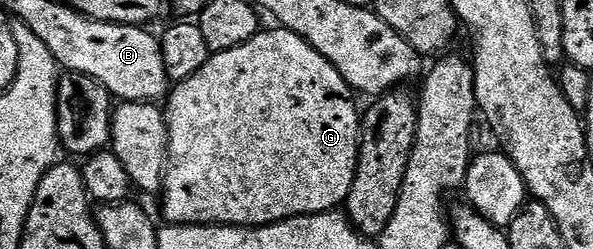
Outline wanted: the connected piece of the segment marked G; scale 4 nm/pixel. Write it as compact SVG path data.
M283 27L265 28L259 33L255 33L250 39L246 39L246 43L242 43L238 47L230 47L230 51L222 51L221 53L211 54L208 62L198 71L194 71L194 75L190 75L190 79L185 81L177 81L171 86L170 92L167 94L166 102L163 106L164 122L168 128L168 166L164 168L164 188L162 190L162 198L164 197L164 221L169 225L242 225L245 227L255 227L258 225L273 225L279 221L285 221L291 217L305 217L306 215L314 215L315 213L331 213L339 210L341 206L347 202L350 195L350 187L354 183L354 175L356 174L356 164L360 158L360 123L362 120L361 110L356 110L356 105L352 102L354 98L354 90L348 86L346 79L342 79L342 75L336 68L329 63L323 55L315 49L310 43L306 43L306 39L302 39L296 33L291 33L289 29Z

